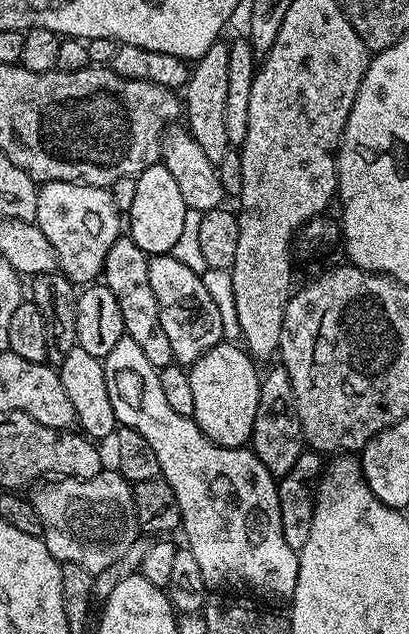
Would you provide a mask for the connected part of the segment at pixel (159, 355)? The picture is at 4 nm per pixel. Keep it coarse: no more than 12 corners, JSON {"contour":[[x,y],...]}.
{"contour":[[120,235],[102,268],[125,336],[154,369],[175,364],[148,284],[150,257]]}

